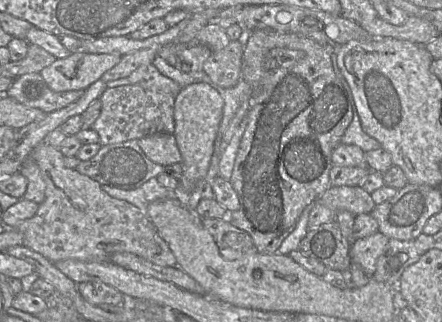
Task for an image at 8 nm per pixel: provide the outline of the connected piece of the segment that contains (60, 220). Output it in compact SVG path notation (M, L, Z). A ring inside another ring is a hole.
M42 142L36 146L30 158L41 170L46 190L45 200L39 204L36 214L21 222L16 228L24 235L24 246L40 253L53 263L65 259L86 262L110 261L109 258L118 252L129 252L142 257L142 240L150 240L157 232L146 214L133 204L110 196L97 181L76 169L66 167L62 151L49 143Z

